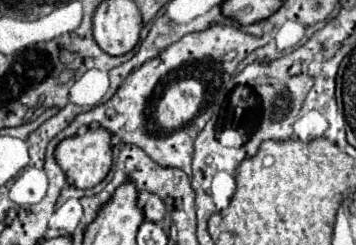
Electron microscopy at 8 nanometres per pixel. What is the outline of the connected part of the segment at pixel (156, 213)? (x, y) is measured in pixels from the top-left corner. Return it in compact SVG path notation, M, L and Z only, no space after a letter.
M150 194L146 206L144 206L144 218L150 220L150 222L160 222L162 218L166 216L166 206L164 202L156 196L156 194Z

